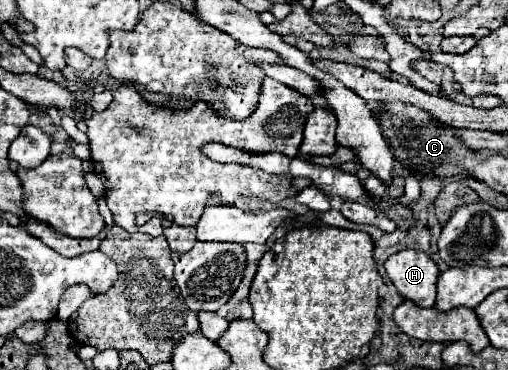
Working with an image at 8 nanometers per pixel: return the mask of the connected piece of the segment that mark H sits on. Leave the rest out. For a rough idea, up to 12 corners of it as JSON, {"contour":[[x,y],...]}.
{"contour":[[401,250],[385,272],[405,300],[435,304],[437,264],[425,252]]}

